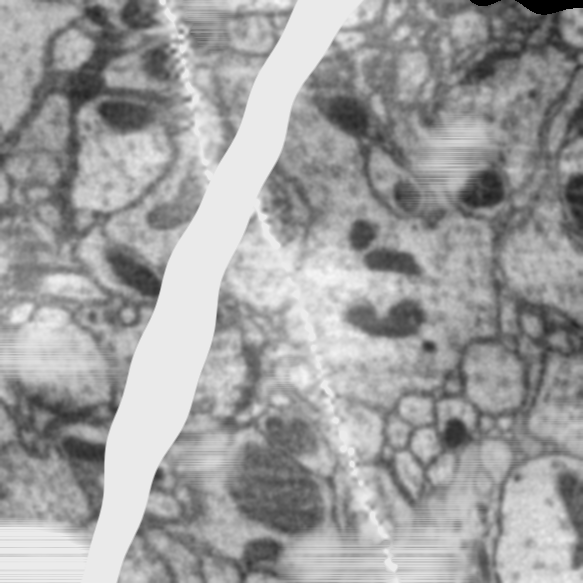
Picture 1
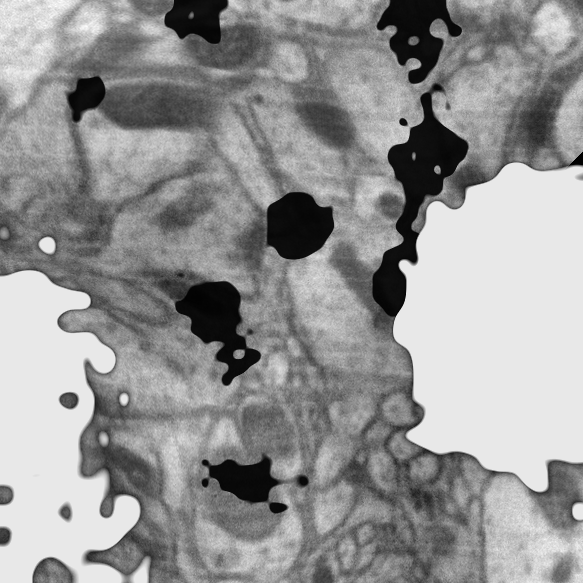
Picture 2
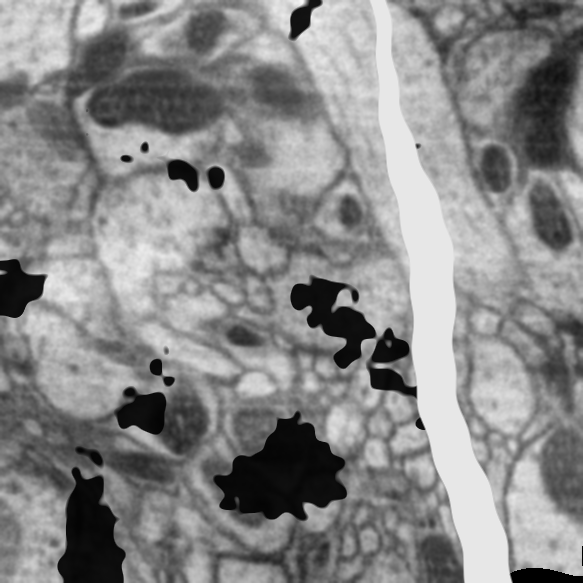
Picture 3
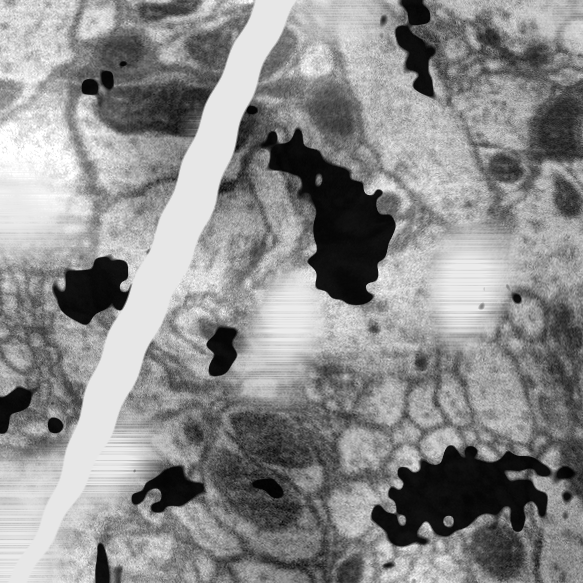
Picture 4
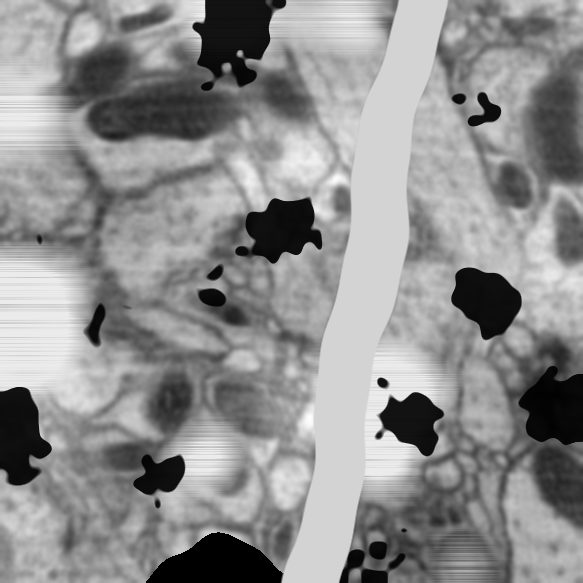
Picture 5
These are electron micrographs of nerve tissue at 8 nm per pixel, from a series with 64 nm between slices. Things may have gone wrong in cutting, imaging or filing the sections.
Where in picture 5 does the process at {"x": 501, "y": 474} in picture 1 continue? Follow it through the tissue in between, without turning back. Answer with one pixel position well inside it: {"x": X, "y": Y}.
{"x": 490, "y": 482}

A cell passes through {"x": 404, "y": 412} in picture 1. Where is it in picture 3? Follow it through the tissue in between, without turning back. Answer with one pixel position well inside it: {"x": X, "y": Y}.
{"x": 399, "y": 403}

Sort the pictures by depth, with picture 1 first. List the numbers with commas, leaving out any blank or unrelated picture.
1, 2, 4, 5, 3

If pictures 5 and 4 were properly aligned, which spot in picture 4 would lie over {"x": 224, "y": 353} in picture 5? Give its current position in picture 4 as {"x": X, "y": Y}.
{"x": 235, "y": 385}

